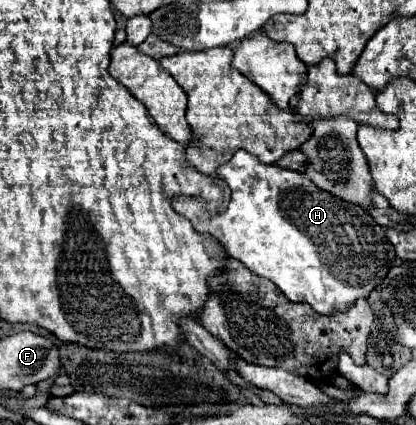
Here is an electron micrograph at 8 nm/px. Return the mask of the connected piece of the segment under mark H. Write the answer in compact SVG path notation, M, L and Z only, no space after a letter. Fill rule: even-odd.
M239 150L233 156L235 162L227 162L217 169L217 177L223 179L231 190L231 202L225 212L209 216L205 202L191 196L175 196L173 208L185 216L199 234L215 236L227 250L227 254L243 262L251 272L269 278L275 286L293 302L307 302L317 314L333 314L349 310L359 298L367 298L371 290L385 278L395 260L395 248L387 240L383 226L379 226L371 214L361 206L349 204L329 192L317 188L307 176L281 168L277 164L263 164L253 154Z

